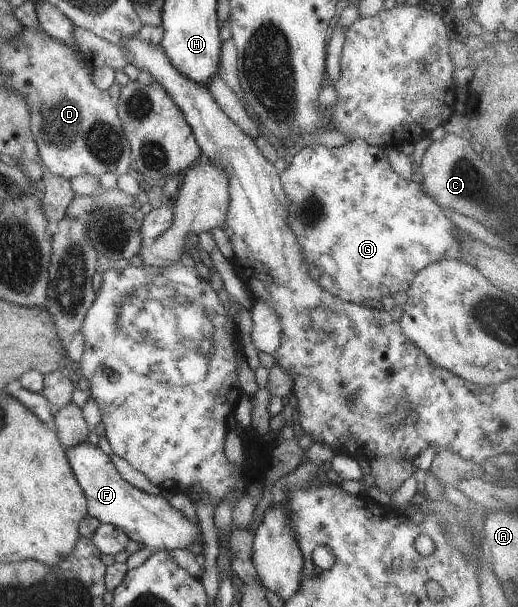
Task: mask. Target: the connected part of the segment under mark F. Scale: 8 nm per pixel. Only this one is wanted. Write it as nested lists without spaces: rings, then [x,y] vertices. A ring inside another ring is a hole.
[[[82,442],[64,453],[79,488],[86,500],[86,515],[100,524],[110,524],[118,528],[128,539],[143,543],[156,550],[186,548],[200,539],[198,525],[192,525],[183,515],[171,508],[163,494],[147,495],[123,481],[109,457],[97,447]]]

